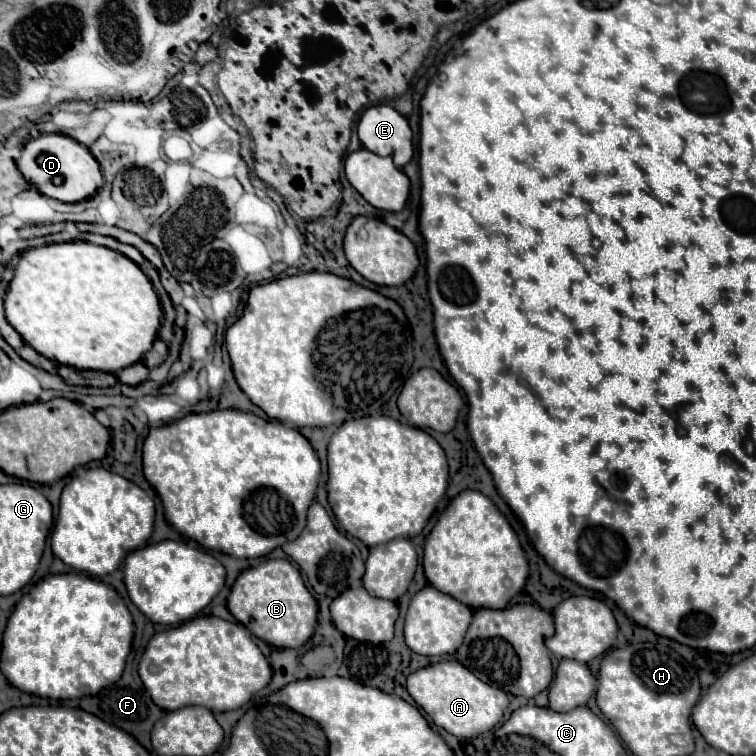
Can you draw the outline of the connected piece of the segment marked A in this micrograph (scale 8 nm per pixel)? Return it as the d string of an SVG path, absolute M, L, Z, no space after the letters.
M441 661L411 673L407 677L407 691L437 727L455 737L477 737L493 729L509 705L507 693L503 689L483 683L459 661Z

